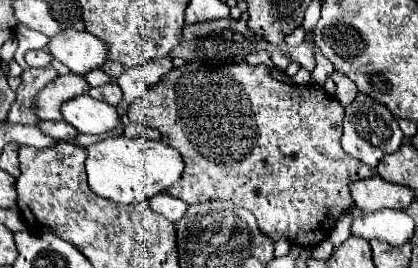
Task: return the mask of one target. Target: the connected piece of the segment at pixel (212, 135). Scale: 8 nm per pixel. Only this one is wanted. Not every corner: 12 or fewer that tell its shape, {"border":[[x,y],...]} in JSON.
{"border":[[186,63],[128,109],[166,193],[322,243],[374,173],[344,107],[266,65]]}

